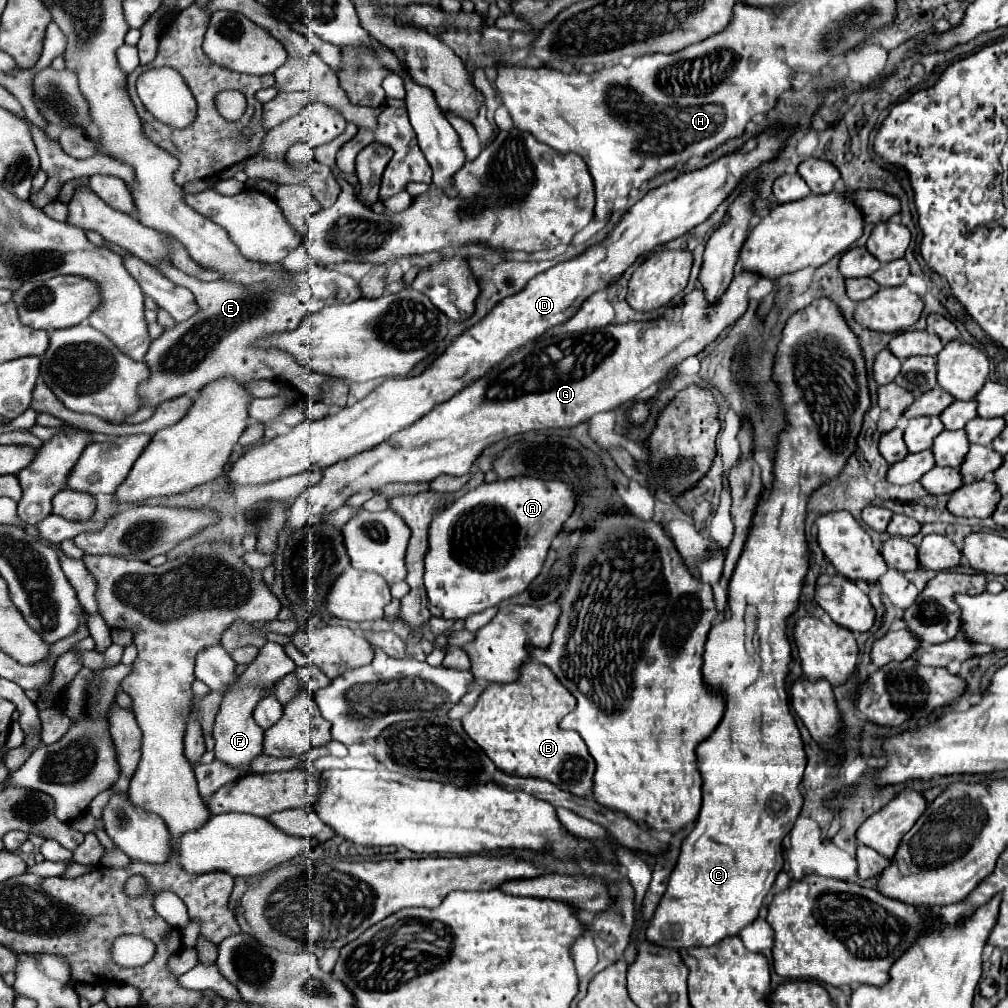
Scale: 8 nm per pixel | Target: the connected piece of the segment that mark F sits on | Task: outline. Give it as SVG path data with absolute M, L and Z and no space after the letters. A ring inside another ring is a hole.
M265 642L265 646L259 650L259 656L255 658L255 662L251 662L247 666L247 670L243 672L241 682L223 696L221 710L215 718L215 728L213 728L217 760L221 760L223 764L229 764L233 768L241 768L245 774L249 772L253 758L257 758L263 748L263 730L255 724L251 712L253 712L257 700L263 698L263 690L267 690L271 684L275 684L283 676L291 674L293 670L295 670L295 664L285 656L283 646L279 646L275 642Z

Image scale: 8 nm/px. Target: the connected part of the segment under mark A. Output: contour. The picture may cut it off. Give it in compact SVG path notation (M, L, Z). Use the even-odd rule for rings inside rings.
M515 476L491 484L483 482L447 508L439 510L429 526L429 550L425 554L425 590L431 614L449 620L463 620L469 614L521 594L541 574L547 550L559 534L561 524L573 514L577 498L577 492L573 492L563 480Z

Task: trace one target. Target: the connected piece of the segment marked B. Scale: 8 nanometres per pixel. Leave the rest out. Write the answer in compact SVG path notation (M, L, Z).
M527 660L521 664L515 682L487 684L477 704L461 718L461 724L469 738L483 748L499 770L515 776L549 780L575 796L591 796L595 762L577 732L559 728L561 718L573 708L573 694L555 674L545 664Z

